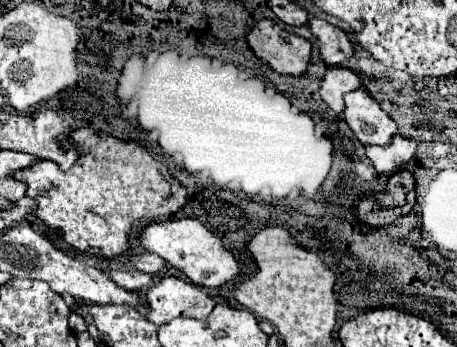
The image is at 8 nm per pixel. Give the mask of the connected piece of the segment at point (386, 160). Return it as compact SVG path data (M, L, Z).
M394 135L388 147L376 147L376 145L366 147L366 157L374 163L378 173L390 175L390 173L402 171L414 159L416 149L418 149L418 143L414 143L414 139Z

